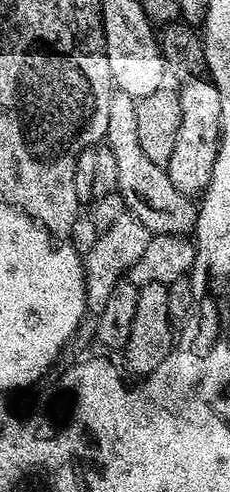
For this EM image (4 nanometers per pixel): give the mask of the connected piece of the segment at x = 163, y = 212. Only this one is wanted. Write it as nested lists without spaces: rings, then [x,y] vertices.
[[[120,92],[112,93],[109,104],[109,126],[105,145],[112,150],[117,162],[117,192],[123,197],[126,213],[132,214],[145,228],[156,234],[176,234],[187,236],[195,229],[195,221],[199,215],[196,203],[177,188],[173,188],[173,180],[169,180],[166,169],[152,164],[141,152],[141,144],[137,141],[136,99]]]

